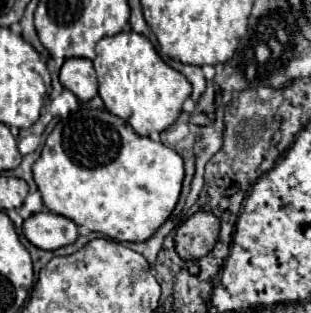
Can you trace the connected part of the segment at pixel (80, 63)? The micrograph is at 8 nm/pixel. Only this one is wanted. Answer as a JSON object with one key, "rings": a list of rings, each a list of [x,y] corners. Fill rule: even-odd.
{"rings":[[[67,59],[61,67],[59,81],[65,89],[75,93],[81,103],[97,95],[97,77],[89,59]]]}

